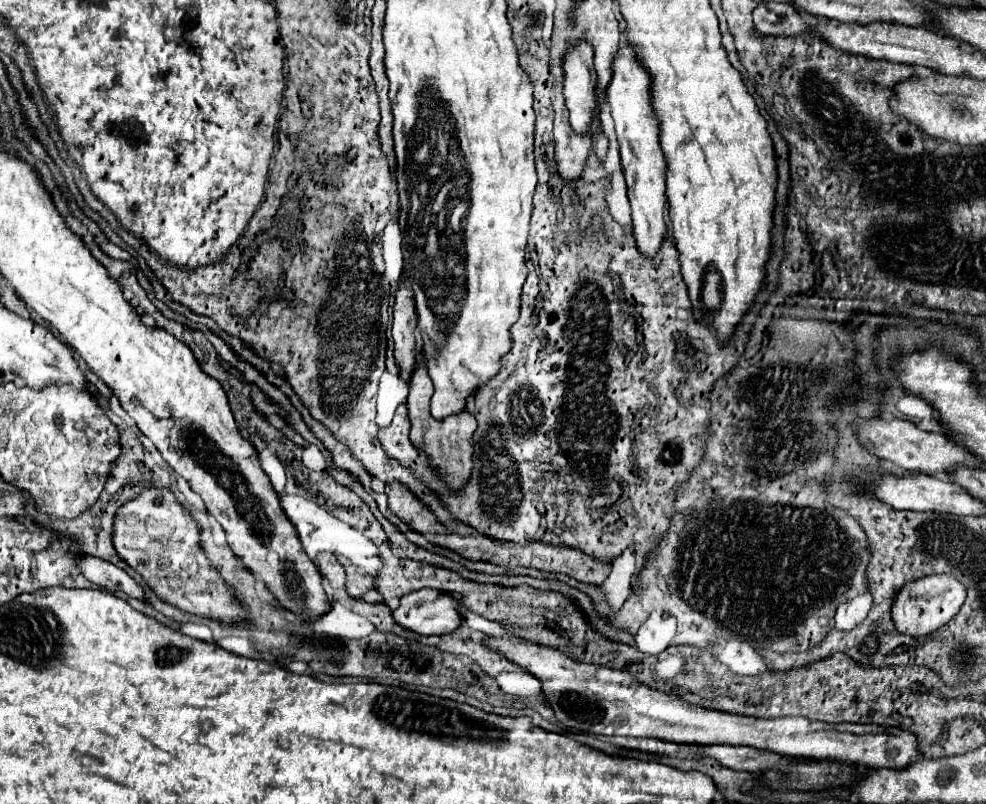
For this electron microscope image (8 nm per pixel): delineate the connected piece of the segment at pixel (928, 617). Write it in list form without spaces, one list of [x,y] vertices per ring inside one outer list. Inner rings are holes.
[[[932,574],[922,580],[912,580],[906,588],[900,588],[892,602],[892,622],[898,632],[908,636],[926,636],[944,626],[964,604],[966,588],[948,574]]]

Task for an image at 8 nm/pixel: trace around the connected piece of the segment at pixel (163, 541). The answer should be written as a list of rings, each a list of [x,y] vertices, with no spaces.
[[[164,488],[144,490],[142,496],[124,504],[114,522],[114,548],[164,600],[216,620],[244,620],[246,610],[234,602],[234,594],[210,566],[200,550],[198,524],[176,502],[174,494]]]

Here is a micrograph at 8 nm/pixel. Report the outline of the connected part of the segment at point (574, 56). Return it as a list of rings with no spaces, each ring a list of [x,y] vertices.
[[[580,44],[564,60],[564,96],[570,112],[570,124],[576,132],[586,132],[594,112],[596,72],[592,64],[592,46]]]

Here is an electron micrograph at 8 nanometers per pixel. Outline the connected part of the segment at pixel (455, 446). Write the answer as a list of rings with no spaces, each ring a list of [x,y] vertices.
[[[422,354],[418,356],[418,368],[414,368],[414,376],[410,378],[410,396],[408,396],[408,414],[410,414],[410,422],[412,422],[412,432],[410,432],[410,440],[412,444],[416,444],[420,450],[424,450],[430,460],[432,466],[436,466],[442,474],[446,474],[446,482],[458,490],[470,476],[472,470],[472,434],[476,430],[476,420],[474,416],[464,408],[464,412],[460,414],[452,414],[446,416],[442,420],[434,420],[430,416],[430,396],[434,394],[434,386],[432,380],[426,372],[426,360],[422,360]]]

